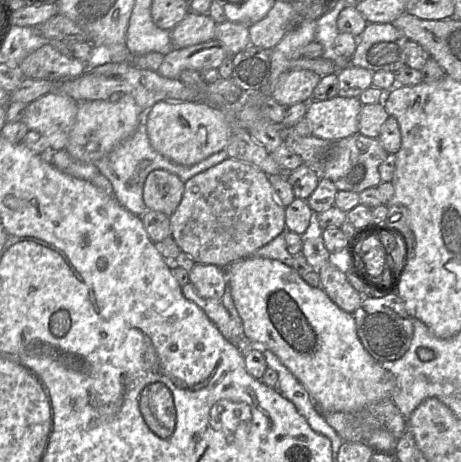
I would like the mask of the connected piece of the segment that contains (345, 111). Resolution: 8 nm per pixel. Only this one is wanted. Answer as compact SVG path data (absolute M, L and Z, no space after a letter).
M337 95L328 100L311 100L308 102L304 117L311 126L312 135L335 142L358 133L358 117L362 106L357 97L342 97Z

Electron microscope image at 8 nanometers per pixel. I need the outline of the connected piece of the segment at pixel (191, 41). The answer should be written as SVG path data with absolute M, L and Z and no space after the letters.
M189 11L172 30L171 41L175 48L185 48L215 38L217 23L208 14Z

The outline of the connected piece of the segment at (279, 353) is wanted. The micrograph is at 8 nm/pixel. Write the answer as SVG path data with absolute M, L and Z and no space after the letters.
M254 255L230 264L225 273L246 340L251 347L271 350L305 387L320 411L353 412L392 398L395 387L393 375L362 345L353 314L338 307L322 288L310 286L294 268L278 260Z

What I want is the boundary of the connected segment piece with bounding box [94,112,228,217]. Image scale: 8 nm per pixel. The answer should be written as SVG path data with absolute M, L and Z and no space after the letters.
M144 112L137 129L129 138L121 142L94 164L111 182L115 199L128 211L140 217L147 210L143 201L143 188L145 179L151 171L156 169L167 170L178 175L183 182L186 182L193 176L219 164L228 157L226 151L223 150L210 155L192 166L183 166L169 160L151 146L145 125L145 114Z

